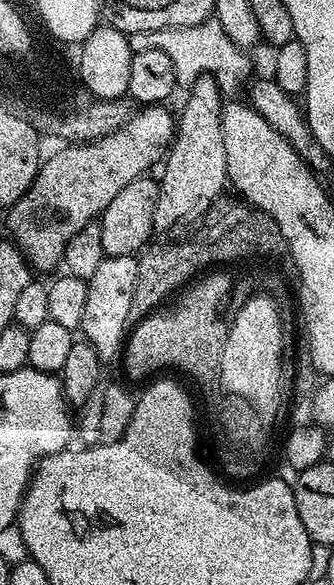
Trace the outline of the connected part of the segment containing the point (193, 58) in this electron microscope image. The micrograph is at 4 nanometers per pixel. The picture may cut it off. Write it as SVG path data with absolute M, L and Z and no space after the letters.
M215 18L201 22L188 28L162 28L161 30L145 30L132 32L127 36L132 53L141 50L161 50L169 54L173 61L175 83L179 86L190 86L205 75L214 76L220 89L235 88L242 82L243 76L251 72L251 60L242 47L230 40L225 30Z

